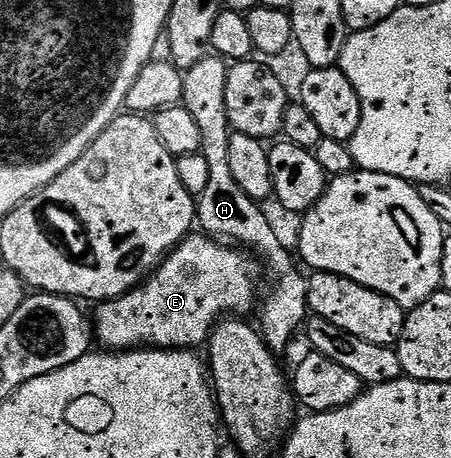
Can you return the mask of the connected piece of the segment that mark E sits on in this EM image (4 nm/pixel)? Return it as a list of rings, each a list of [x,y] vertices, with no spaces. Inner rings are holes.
[[[193,233],[139,286],[120,298],[112,298],[95,307],[95,341],[99,345],[101,342],[104,345],[101,347],[108,352],[203,347],[225,316],[248,316],[252,309],[257,309],[255,265],[257,263],[251,253],[240,248],[229,248],[223,241],[203,233]]]

